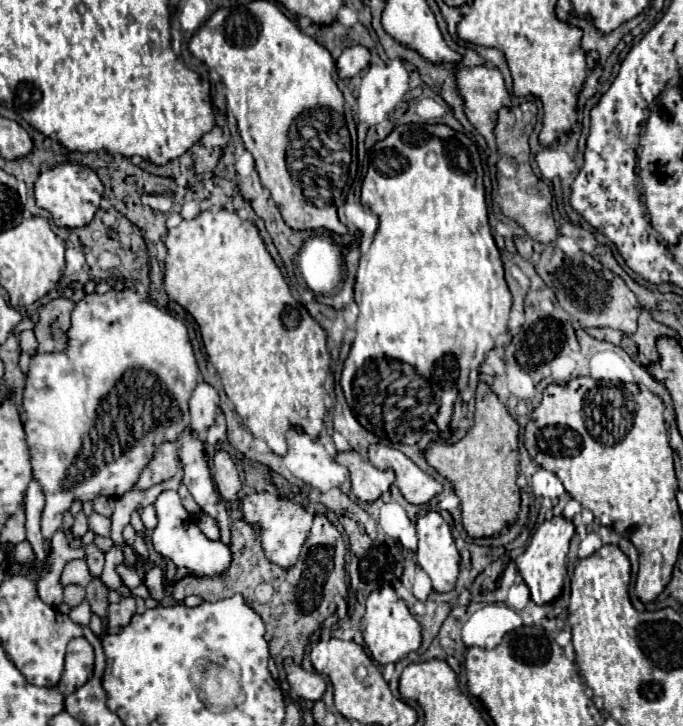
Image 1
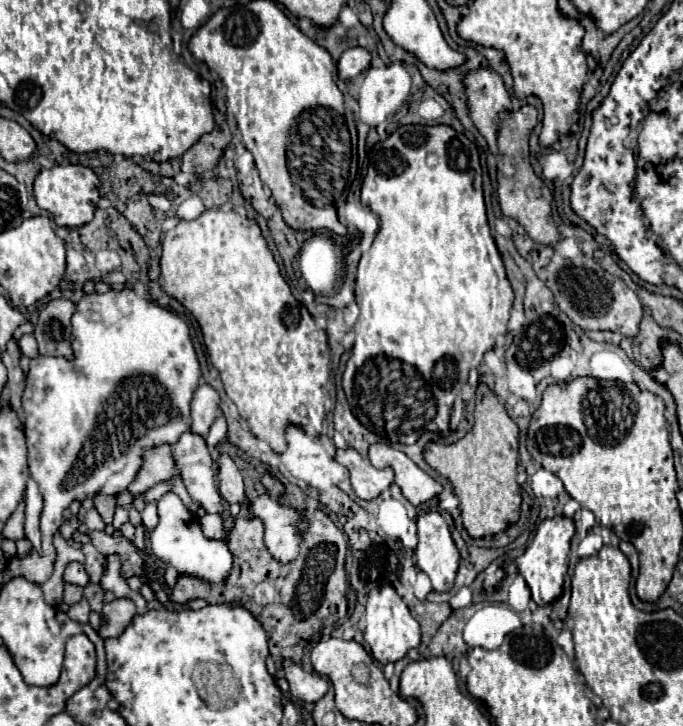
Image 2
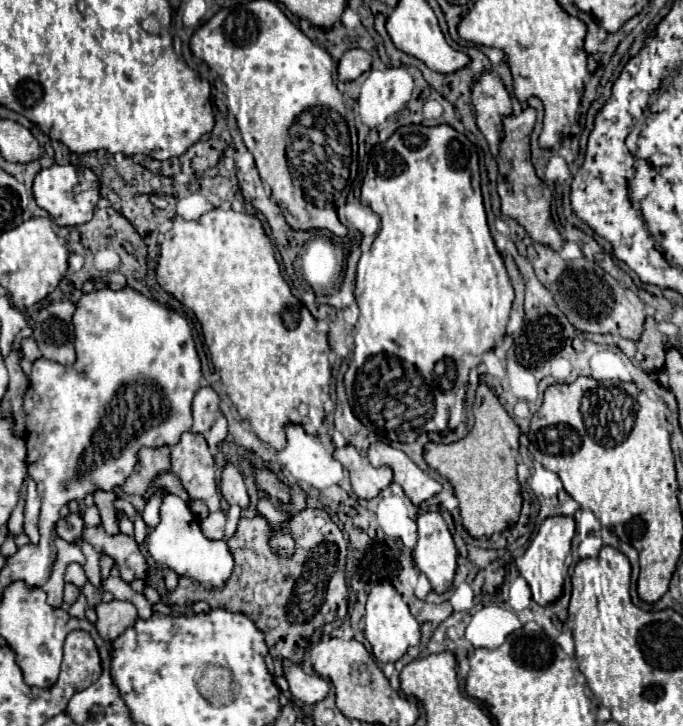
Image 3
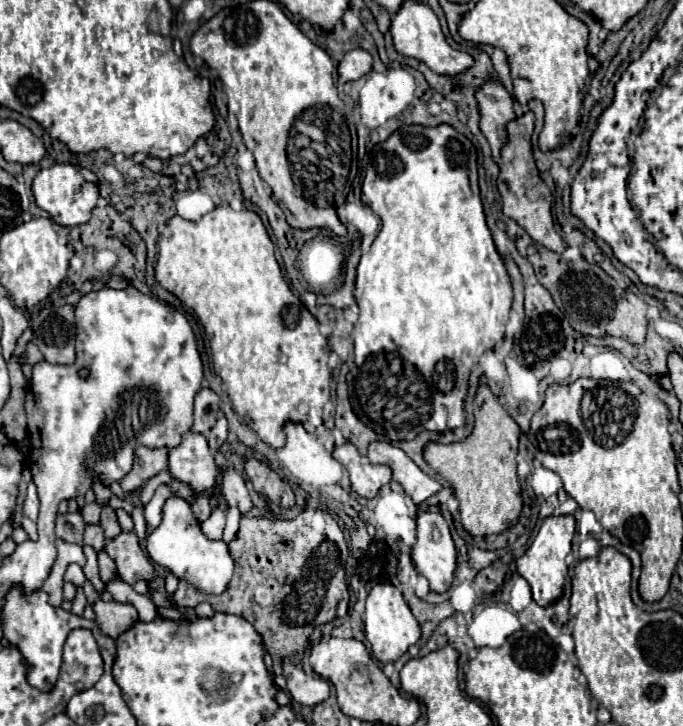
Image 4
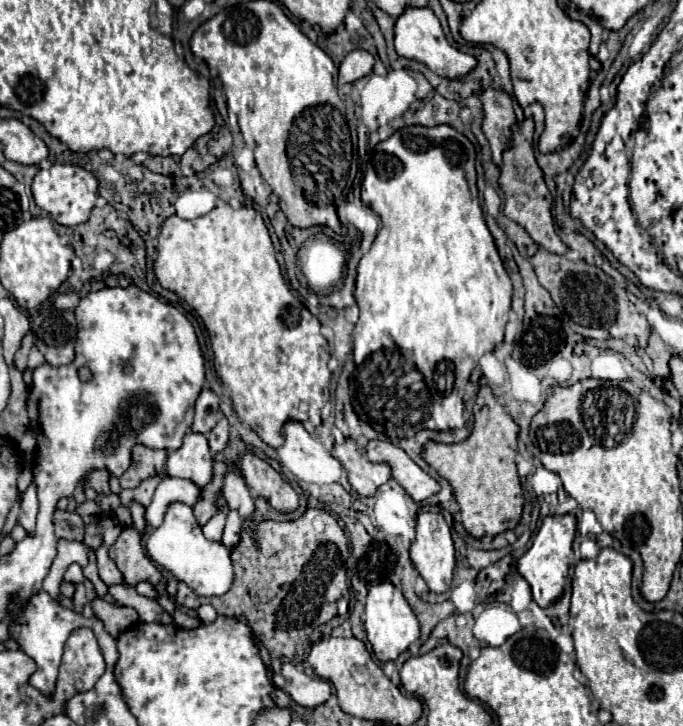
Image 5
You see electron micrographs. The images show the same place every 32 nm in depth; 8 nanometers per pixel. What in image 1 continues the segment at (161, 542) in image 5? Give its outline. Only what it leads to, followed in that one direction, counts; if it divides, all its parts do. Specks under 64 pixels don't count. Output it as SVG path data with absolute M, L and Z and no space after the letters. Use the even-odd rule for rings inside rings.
M172 490L162 492L158 500L154 502L156 514L158 514L158 524L154 528L150 538L152 548L166 560L172 560L176 568L186 568L194 576L206 576L206 578L216 578L224 574L230 568L232 562L232 552L224 542L214 542L208 540L198 524L192 524L192 516L186 512L186 508L180 502L180 496Z

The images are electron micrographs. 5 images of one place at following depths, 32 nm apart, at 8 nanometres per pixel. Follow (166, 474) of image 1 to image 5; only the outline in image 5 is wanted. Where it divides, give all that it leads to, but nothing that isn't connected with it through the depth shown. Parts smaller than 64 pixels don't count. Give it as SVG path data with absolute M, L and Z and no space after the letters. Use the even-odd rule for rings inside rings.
M142 444L132 448L132 464L118 478L122 488L136 488L142 480L154 476L166 464L166 450L152 450Z

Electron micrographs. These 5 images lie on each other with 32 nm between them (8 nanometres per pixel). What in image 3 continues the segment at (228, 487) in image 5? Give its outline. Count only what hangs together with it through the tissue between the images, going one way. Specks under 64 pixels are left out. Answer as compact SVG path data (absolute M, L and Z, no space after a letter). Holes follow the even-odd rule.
M226 464L226 468L222 470L220 492L228 504L238 504L240 508L248 508L248 504L250 504L248 492L244 486L244 478L236 470L236 466L232 466L232 464Z

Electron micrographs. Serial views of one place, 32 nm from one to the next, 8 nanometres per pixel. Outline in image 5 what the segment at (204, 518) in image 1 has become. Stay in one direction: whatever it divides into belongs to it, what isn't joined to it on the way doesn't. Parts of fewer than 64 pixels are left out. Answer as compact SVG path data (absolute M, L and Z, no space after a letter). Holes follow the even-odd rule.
M218 512L202 530L204 530L204 536L208 540L214 540L214 542L220 542L222 540L222 530L224 530L224 522L226 522L226 516L222 512Z

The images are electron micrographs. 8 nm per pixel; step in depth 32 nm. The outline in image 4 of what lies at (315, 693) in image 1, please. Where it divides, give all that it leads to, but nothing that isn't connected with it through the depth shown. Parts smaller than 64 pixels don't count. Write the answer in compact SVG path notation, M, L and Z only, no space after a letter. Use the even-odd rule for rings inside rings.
M284 660L284 678L290 696L304 706L316 706L330 696L330 684L320 676L308 676L290 660Z

